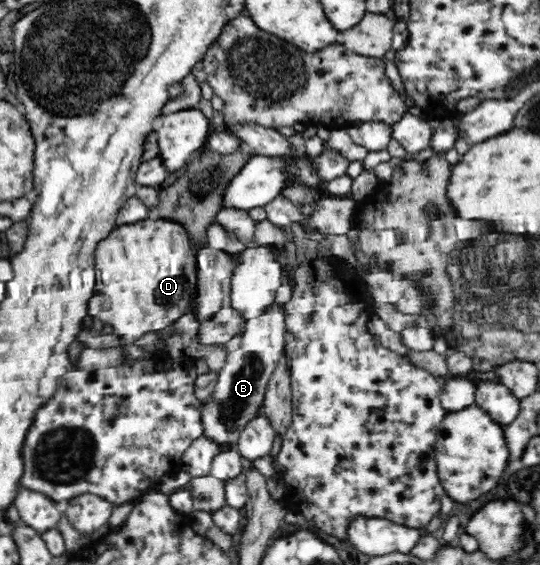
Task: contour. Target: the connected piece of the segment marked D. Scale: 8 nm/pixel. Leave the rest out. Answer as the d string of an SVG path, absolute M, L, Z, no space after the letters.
M147 217L134 224L123 224L98 242L94 253L96 285L89 299L87 317L84 317L78 341L87 348L107 349L129 345L146 333L164 330L185 313L189 313L197 297L196 257L187 232L177 221Z

